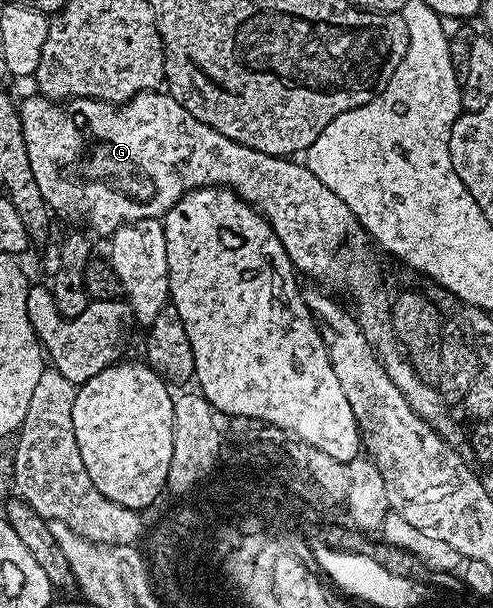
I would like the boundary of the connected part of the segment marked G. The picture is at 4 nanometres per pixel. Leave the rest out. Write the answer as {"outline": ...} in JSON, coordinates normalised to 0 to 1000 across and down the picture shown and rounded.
{"outline":[[[335,148],[284,151],[249,171],[178,164],[172,158],[118,168],[81,155],[65,156],[51,166],[45,163],[39,171],[47,234],[55,240],[55,260],[63,260],[63,286],[71,286],[71,301],[110,357],[172,362],[176,373],[221,391],[254,368],[333,357],[347,339],[355,339],[355,332],[363,332],[375,317],[394,309],[467,309],[535,355],[558,378],[566,398],[574,398],[604,449],[629,454],[637,469],[706,495],[744,563],[753,563],[757,581],[769,589],[777,609],[785,609],[785,622],[809,635],[834,674],[842,674],[842,681],[850,681],[854,691],[864,691],[911,730],[933,732],[933,701],[911,686],[913,673],[895,658],[884,637],[858,628],[842,615],[801,549],[793,487],[781,482],[785,474],[777,465],[777,451],[773,457],[773,444],[757,429],[759,410],[751,390],[726,365],[724,354],[669,309],[655,306],[655,299],[647,299],[647,293],[639,293],[639,286],[631,286],[617,268],[576,257],[533,253],[509,240],[493,240],[444,220],[444,214],[404,201],[396,188],[381,184]]]}

